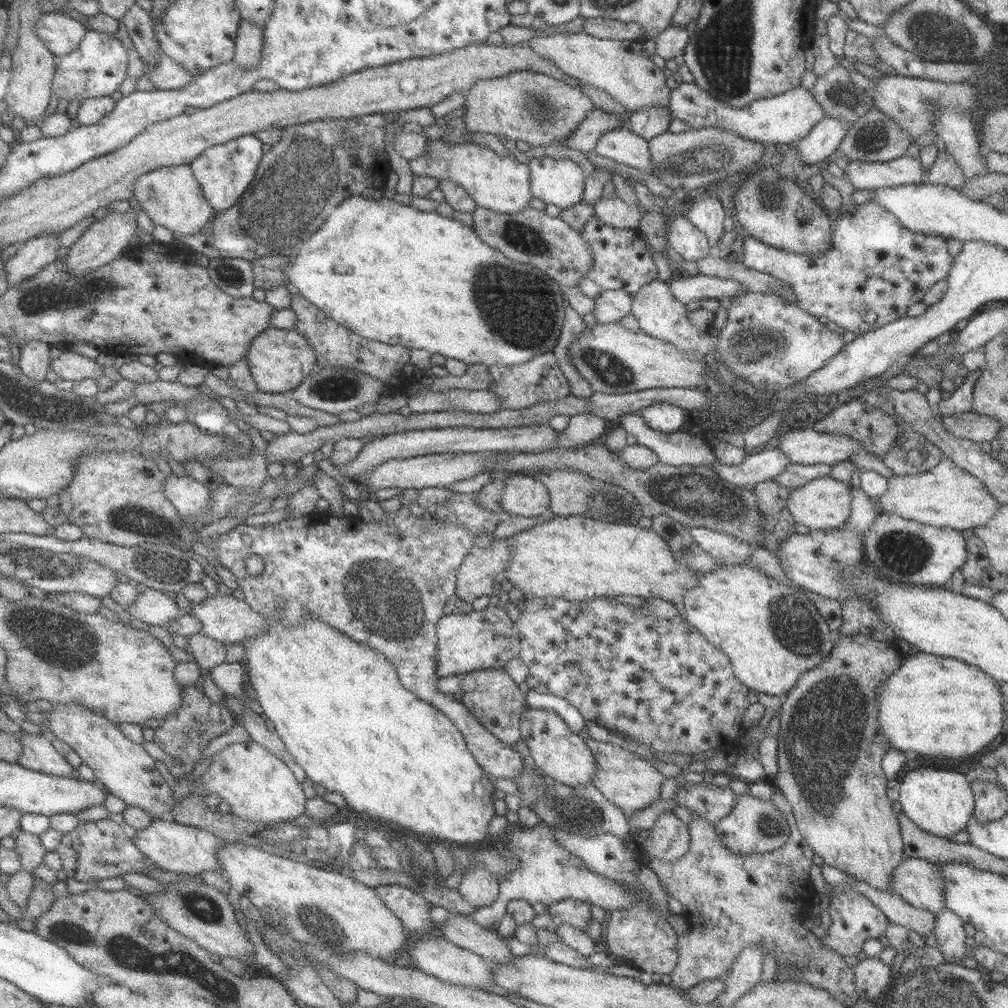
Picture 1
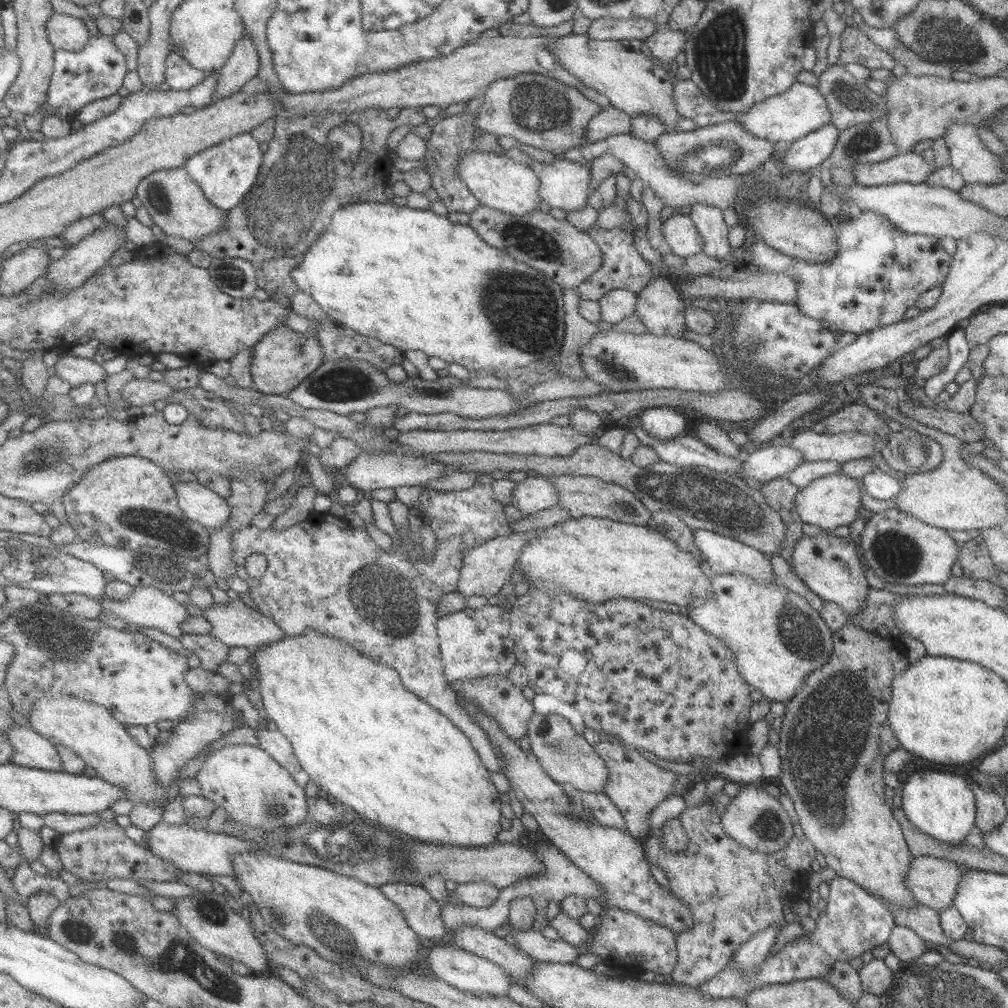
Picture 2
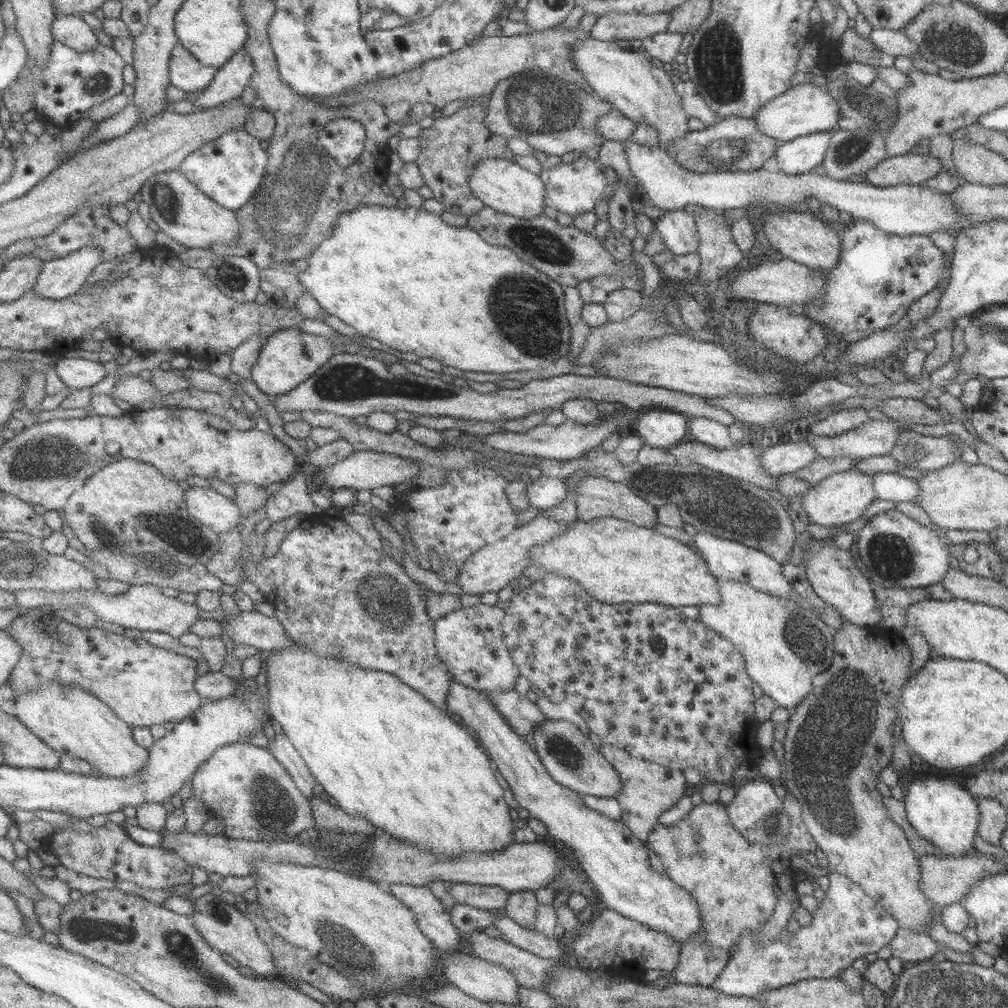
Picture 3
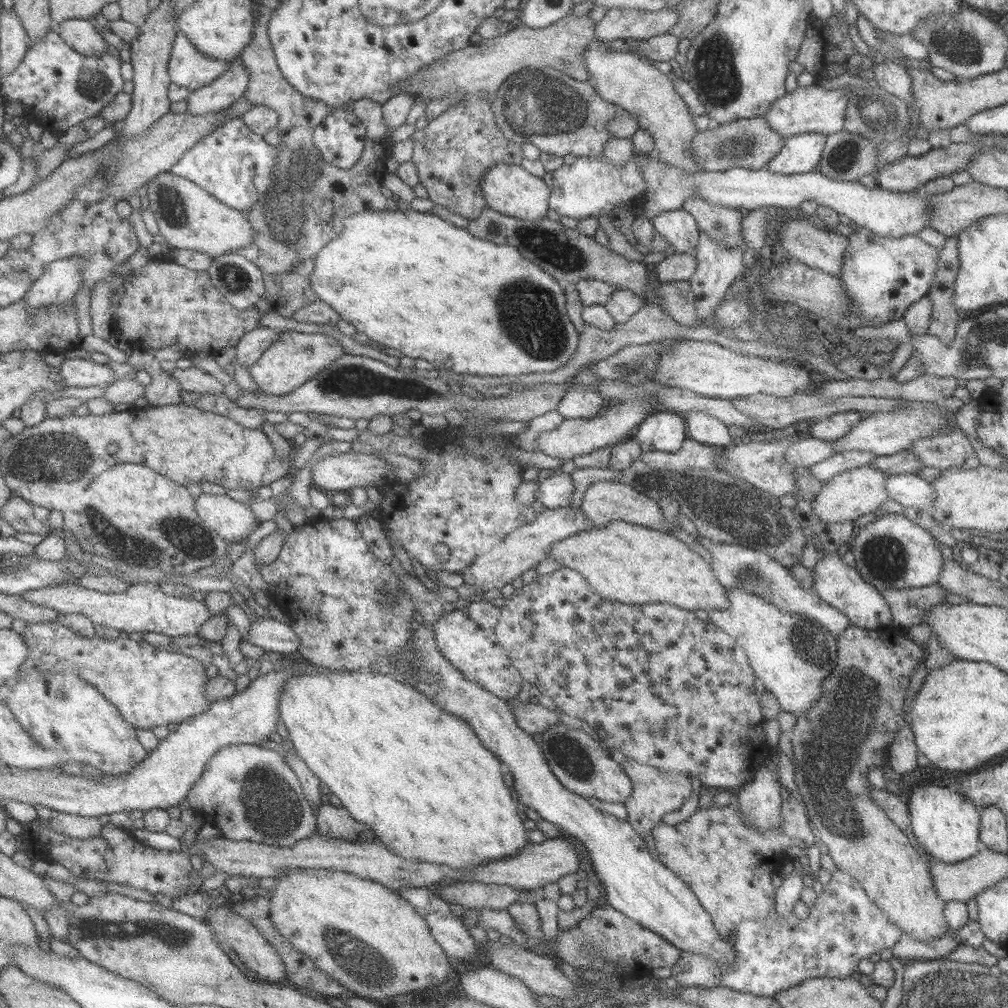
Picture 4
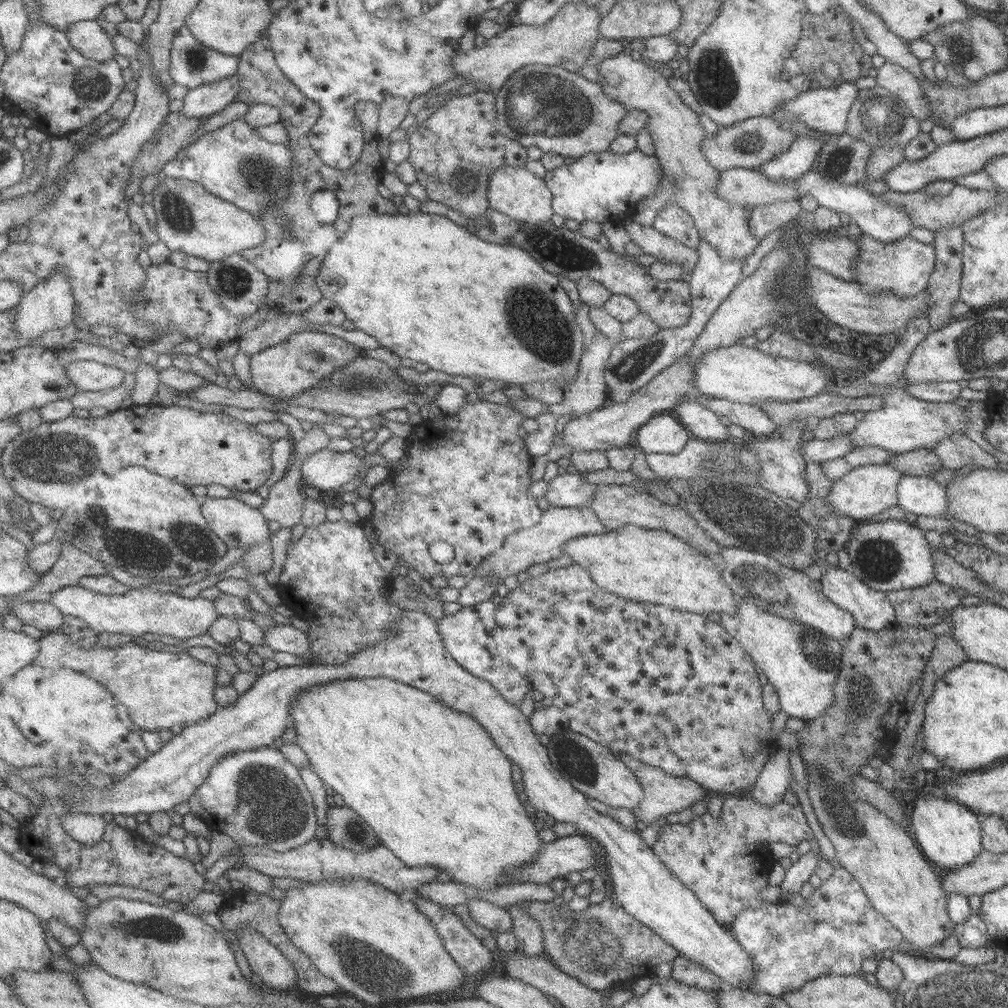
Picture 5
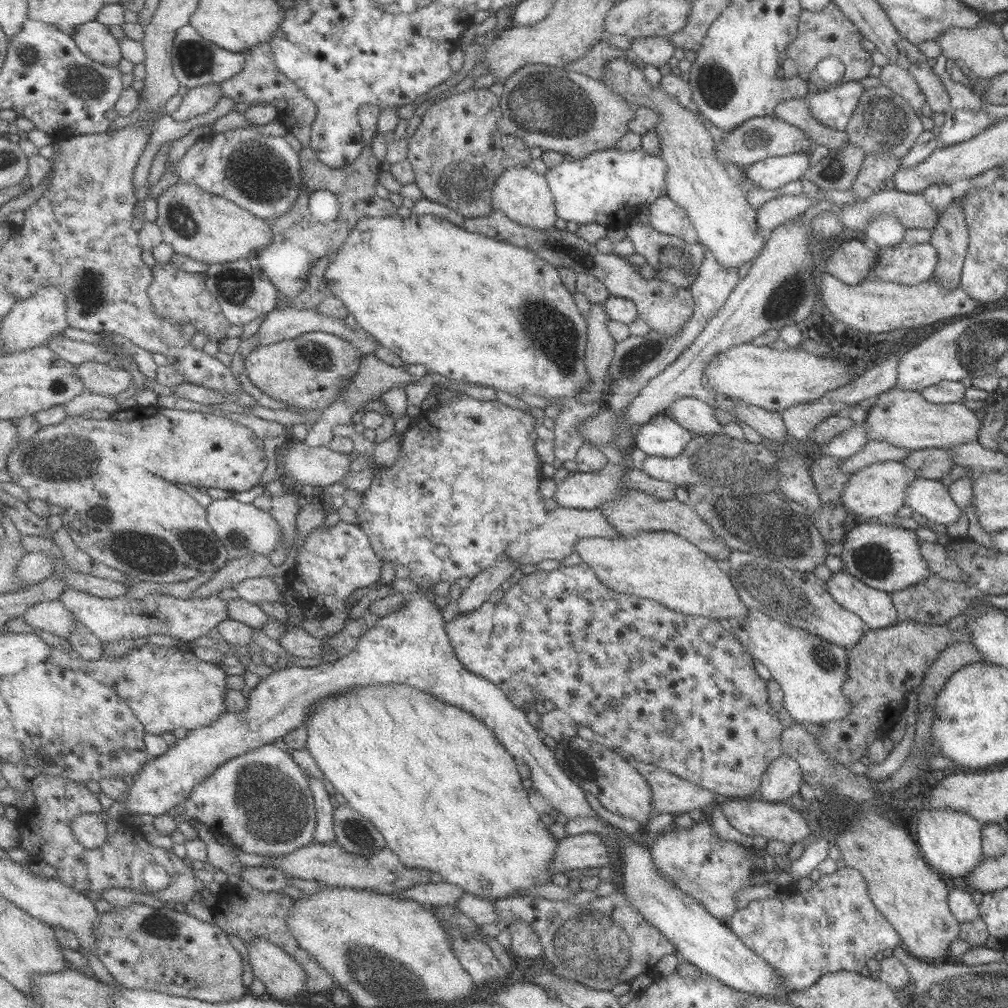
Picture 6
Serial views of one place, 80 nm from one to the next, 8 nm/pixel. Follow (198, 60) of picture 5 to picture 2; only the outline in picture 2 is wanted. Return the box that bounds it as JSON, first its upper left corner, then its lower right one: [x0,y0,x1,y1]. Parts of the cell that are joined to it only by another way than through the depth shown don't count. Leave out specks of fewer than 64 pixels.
[167,53,211,90]

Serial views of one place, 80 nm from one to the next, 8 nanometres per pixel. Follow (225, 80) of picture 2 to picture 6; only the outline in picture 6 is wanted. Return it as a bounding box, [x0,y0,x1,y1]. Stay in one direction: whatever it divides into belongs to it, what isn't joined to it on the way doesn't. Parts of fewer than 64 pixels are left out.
[172,83,225,122]

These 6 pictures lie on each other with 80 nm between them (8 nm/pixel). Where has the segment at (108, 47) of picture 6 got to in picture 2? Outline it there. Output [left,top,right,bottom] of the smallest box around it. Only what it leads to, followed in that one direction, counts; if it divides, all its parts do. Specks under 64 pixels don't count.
[47,14,93,52]

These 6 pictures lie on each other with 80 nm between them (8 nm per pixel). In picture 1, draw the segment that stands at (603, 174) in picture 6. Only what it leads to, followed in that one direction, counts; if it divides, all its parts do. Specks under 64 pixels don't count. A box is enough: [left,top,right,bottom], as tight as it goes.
[529,157,584,209]

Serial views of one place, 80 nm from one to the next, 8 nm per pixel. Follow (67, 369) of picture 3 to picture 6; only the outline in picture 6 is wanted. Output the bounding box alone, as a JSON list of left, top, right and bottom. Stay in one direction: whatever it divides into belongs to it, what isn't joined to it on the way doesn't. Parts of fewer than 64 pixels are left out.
[77,362,133,396]

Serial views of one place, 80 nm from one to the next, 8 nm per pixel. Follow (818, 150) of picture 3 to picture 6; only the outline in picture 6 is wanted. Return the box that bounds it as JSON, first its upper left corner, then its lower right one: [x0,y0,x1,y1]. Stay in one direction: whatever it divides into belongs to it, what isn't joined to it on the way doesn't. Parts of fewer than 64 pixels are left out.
[741,152,810,190]

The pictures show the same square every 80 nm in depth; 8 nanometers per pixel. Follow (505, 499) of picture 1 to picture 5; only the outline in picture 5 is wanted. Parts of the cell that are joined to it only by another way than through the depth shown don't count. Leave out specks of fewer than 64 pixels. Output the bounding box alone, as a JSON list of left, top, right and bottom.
[542,471,597,507]

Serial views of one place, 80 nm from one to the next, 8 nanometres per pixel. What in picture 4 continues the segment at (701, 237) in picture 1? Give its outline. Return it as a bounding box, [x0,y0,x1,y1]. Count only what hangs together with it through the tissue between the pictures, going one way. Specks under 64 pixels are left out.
[650,208,699,252]

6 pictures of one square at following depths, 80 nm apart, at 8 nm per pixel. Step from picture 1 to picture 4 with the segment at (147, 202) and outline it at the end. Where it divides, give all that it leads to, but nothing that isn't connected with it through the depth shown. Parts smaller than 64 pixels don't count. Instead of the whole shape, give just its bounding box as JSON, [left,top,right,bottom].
[147,171,254,257]

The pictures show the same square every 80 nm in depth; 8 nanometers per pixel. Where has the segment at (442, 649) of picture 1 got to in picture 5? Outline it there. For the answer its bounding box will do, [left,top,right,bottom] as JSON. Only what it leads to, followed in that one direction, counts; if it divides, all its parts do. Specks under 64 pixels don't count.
[437,600,530,706]

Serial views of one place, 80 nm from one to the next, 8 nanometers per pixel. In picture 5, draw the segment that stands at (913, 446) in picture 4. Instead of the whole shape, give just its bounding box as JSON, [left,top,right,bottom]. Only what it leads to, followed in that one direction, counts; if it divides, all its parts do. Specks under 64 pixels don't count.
[927,433,998,471]

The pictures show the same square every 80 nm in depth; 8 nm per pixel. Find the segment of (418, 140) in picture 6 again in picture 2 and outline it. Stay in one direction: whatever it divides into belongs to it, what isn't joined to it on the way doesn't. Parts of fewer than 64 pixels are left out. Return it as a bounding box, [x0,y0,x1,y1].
[424,111,506,213]

